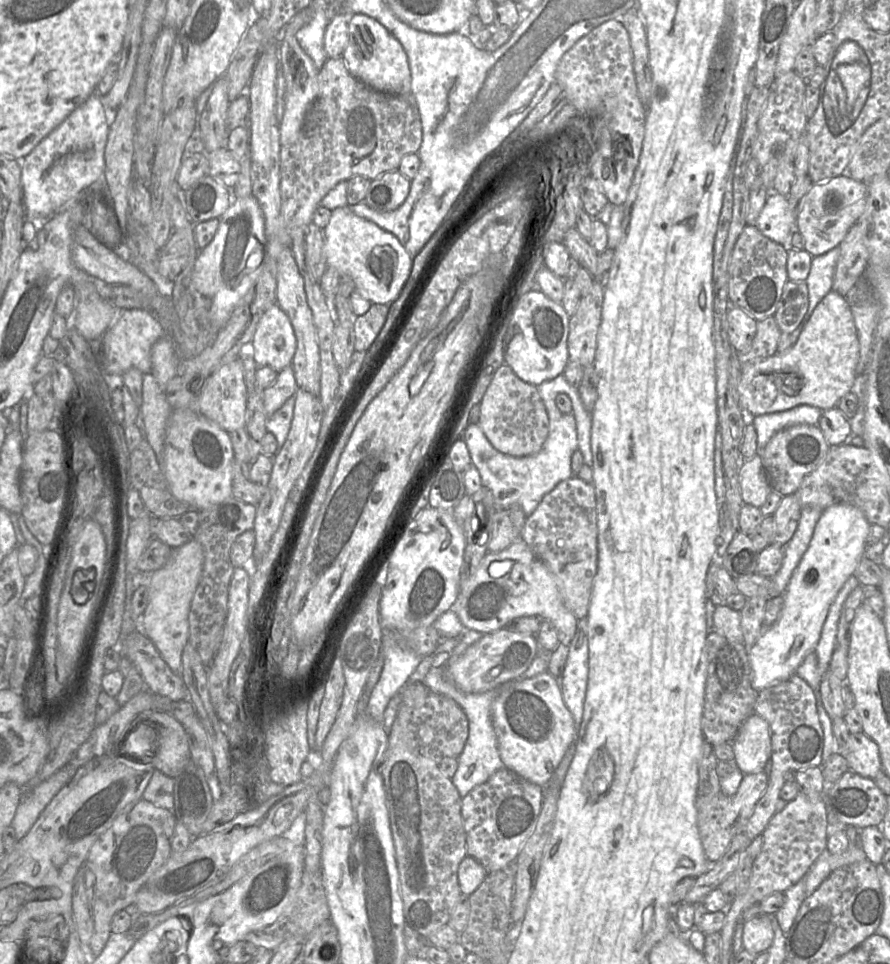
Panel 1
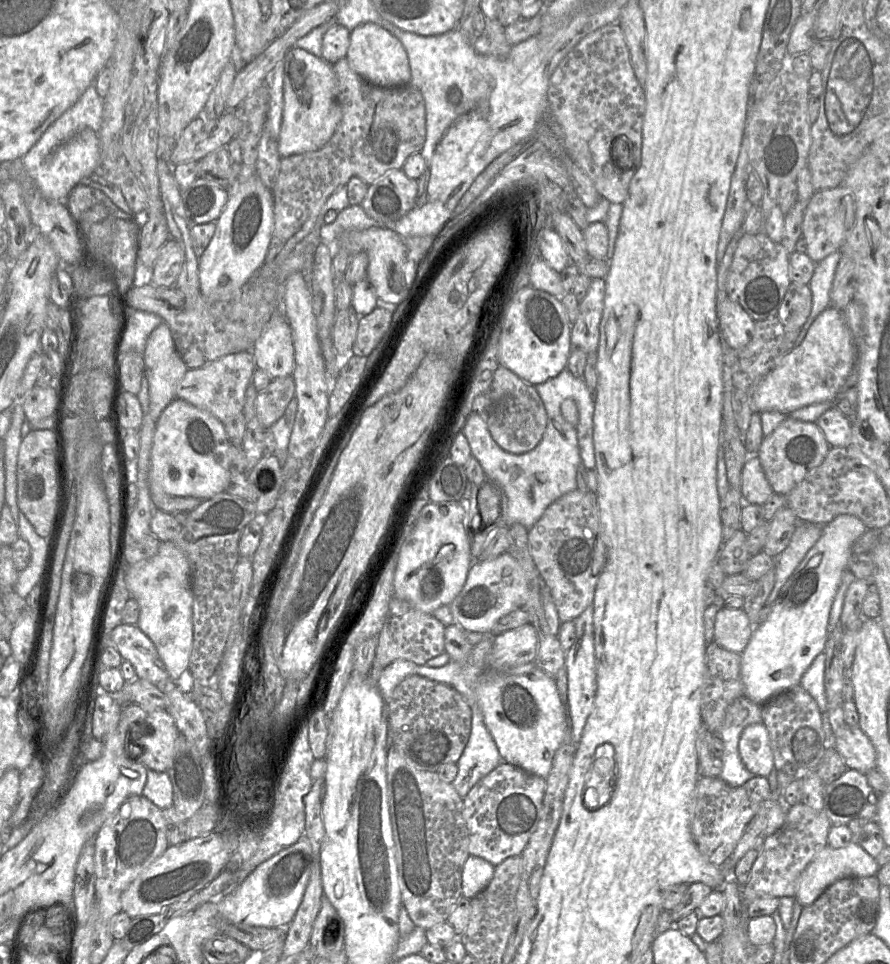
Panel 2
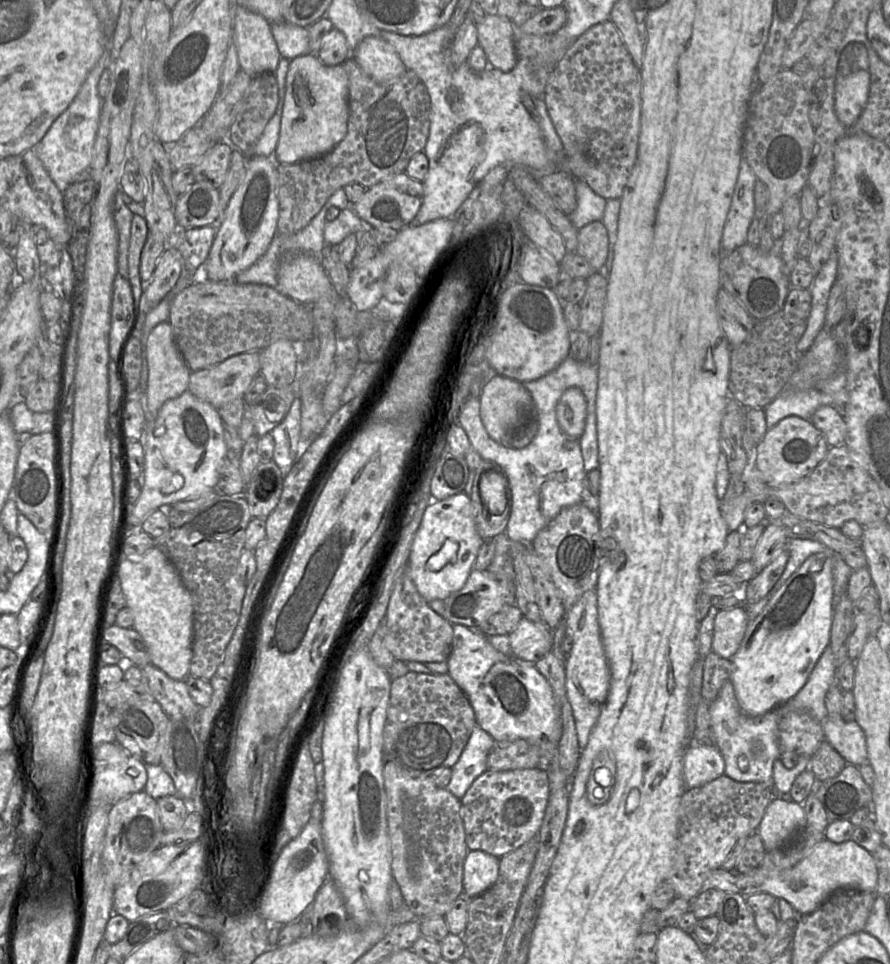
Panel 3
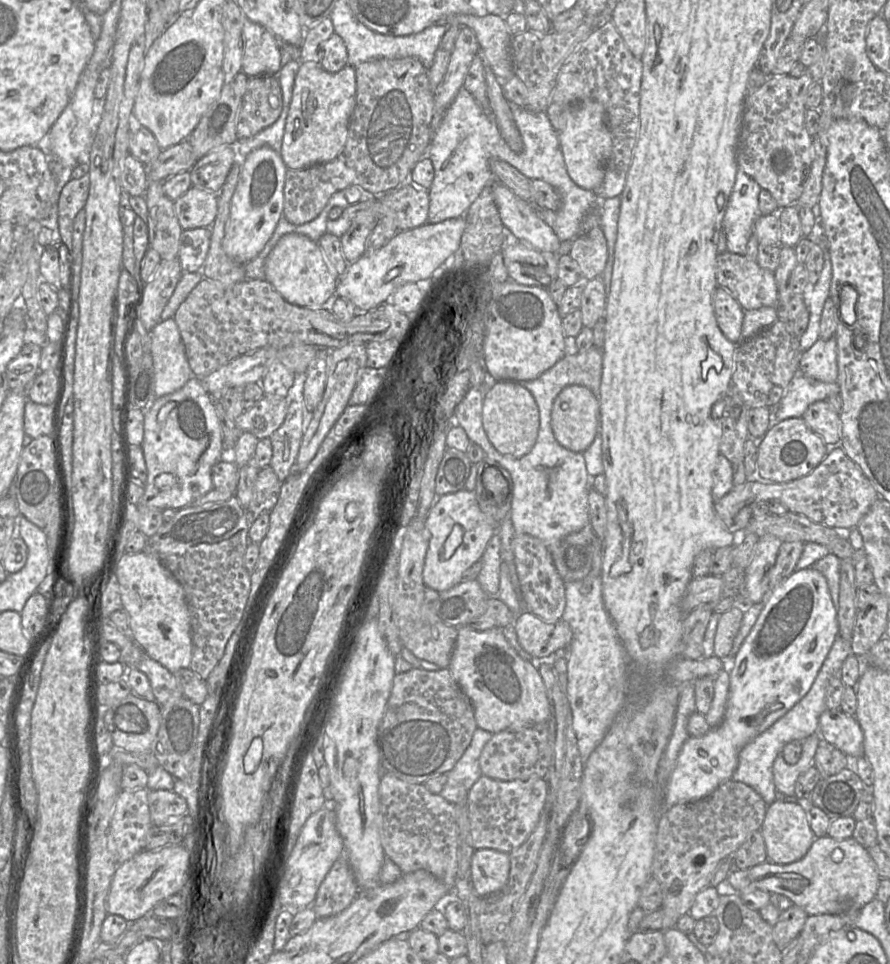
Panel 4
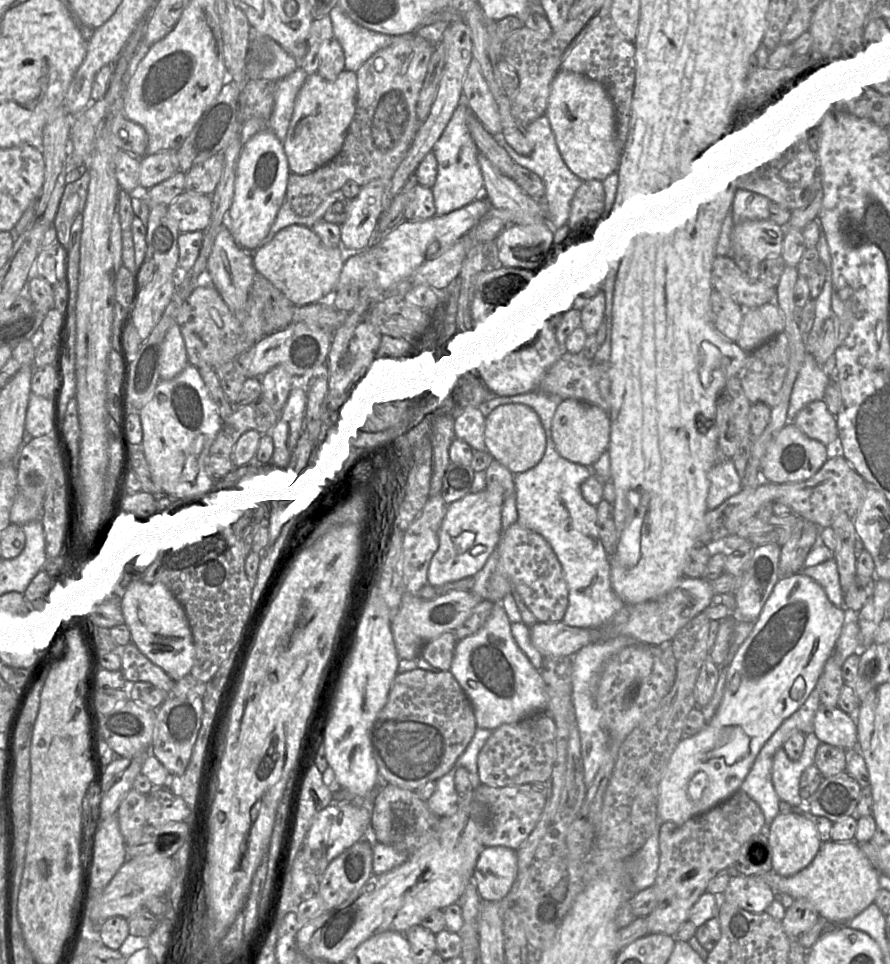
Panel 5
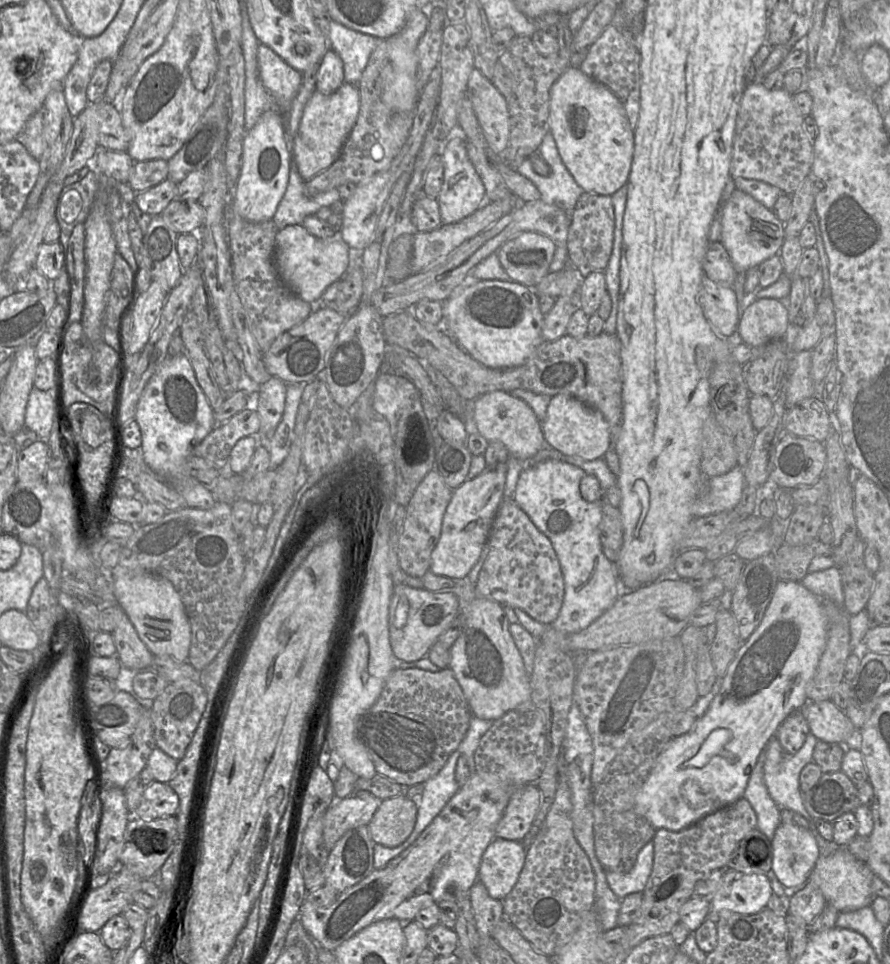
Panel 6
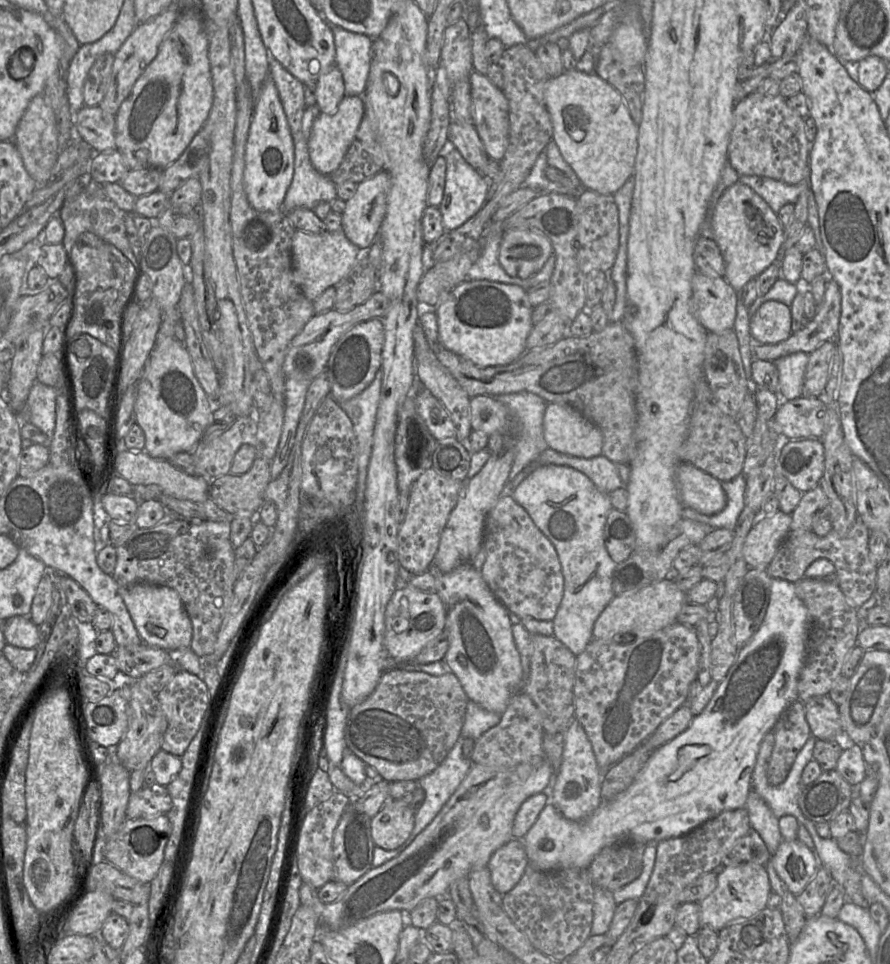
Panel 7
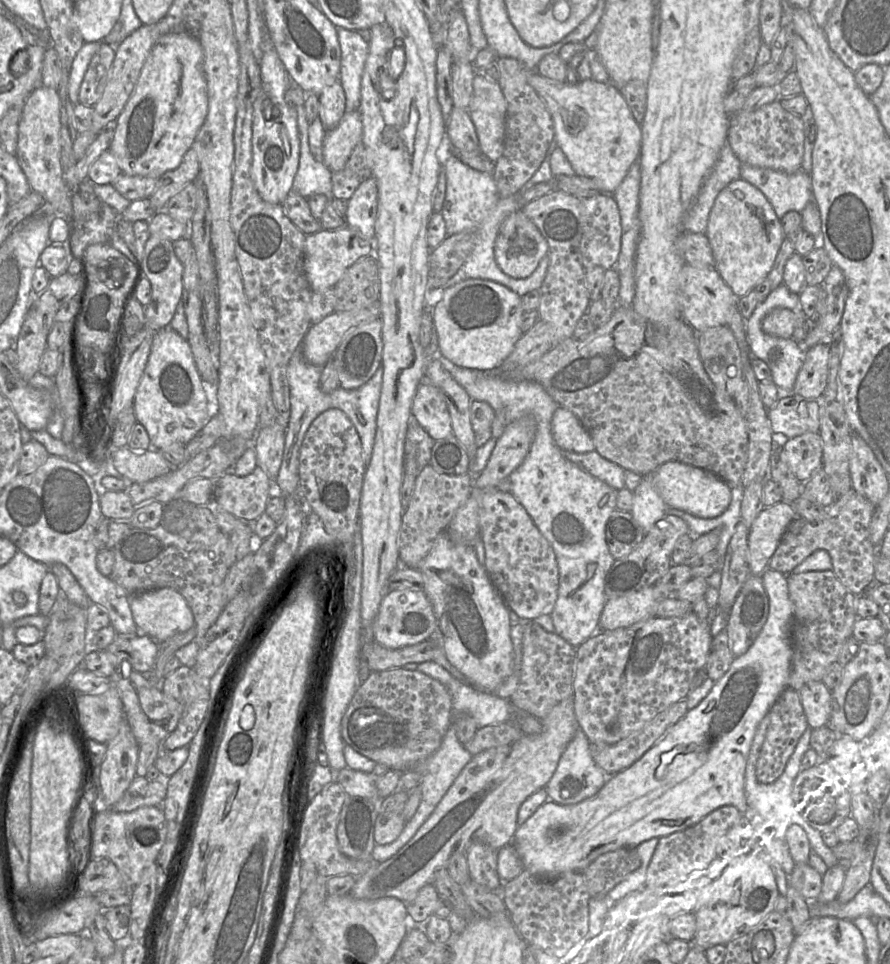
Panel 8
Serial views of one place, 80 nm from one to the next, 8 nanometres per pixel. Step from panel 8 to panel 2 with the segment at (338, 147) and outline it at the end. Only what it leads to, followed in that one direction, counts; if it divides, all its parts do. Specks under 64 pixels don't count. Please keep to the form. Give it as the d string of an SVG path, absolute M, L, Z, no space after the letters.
M295 46L286 52L283 62L284 109L278 137L281 158L320 149L331 139L342 119L342 110L336 101L332 64Z

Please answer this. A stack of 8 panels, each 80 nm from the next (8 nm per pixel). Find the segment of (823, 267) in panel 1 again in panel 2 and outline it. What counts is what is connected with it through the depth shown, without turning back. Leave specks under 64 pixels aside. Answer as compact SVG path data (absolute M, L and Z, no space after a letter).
M834 251L815 264L813 275L808 284L812 294L811 312L800 330L797 341L793 342L795 346L802 343L817 316L831 305L830 291L840 255L840 251Z

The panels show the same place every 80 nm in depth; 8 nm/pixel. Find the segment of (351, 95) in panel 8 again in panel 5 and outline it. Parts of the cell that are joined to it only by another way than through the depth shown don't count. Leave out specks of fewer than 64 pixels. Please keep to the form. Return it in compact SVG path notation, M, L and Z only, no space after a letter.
M337 5L330 14L334 38L340 43L345 56L345 69L358 69L377 51L390 46L394 36L371 31L357 24Z

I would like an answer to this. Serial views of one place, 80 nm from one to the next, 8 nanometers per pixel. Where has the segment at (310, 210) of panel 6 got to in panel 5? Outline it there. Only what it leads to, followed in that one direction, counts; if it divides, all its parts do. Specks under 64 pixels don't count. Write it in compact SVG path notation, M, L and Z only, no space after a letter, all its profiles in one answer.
M341 190L330 194L310 216L302 217L292 210L289 202L285 199L277 213L276 219L271 226L268 235L262 241L262 246L268 244L278 232L286 227L300 225L311 229L316 222L323 220L325 213L336 202L340 202L343 205L347 202Z

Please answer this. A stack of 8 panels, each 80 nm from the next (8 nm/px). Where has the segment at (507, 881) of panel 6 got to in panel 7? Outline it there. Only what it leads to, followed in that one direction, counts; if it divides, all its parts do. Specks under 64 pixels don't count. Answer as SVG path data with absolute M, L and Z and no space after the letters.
M511 839L490 857L487 868L495 889L502 895L515 887L529 862L523 841Z

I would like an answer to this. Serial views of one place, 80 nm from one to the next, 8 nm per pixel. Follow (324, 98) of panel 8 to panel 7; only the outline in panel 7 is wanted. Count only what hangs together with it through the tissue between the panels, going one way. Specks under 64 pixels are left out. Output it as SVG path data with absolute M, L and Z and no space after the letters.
M338 67L321 76L316 85L316 105L321 113L334 115L345 97L344 81Z

